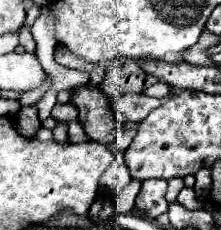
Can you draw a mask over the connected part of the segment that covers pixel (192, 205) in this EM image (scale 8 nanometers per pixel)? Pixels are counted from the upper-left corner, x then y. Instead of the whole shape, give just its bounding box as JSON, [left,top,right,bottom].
[176,187,204,209]

